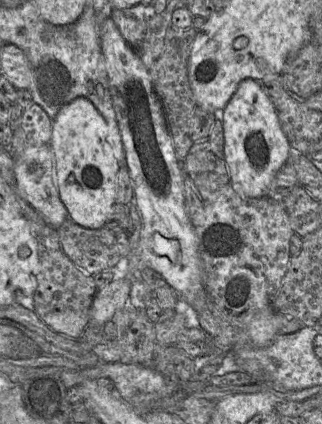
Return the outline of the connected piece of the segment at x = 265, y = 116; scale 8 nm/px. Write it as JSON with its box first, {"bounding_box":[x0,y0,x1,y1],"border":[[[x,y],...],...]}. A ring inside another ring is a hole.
{"bounding_box":[215,79,292,197],"border":[[[245,79],[223,110],[215,115],[223,124],[223,157],[229,169],[230,183],[240,184],[248,197],[268,196],[274,176],[292,153],[273,102],[258,81]]]}

